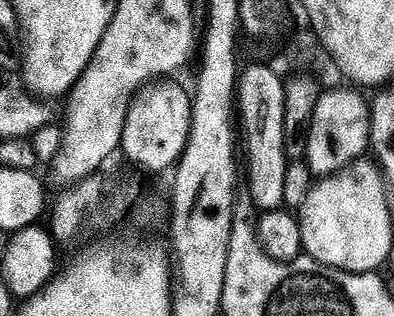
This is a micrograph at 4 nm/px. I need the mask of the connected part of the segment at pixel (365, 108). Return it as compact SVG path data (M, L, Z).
M349 88L322 91L317 97L315 114L309 123L309 145L305 148L305 160L314 177L331 176L368 153L365 151L371 145L371 104L360 96L360 91Z

